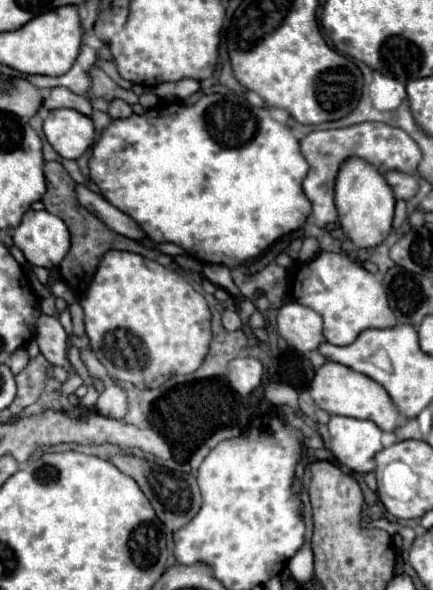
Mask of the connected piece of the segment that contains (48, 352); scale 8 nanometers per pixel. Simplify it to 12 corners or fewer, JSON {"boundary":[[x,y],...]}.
{"boundary":[[41,315],[35,335],[51,365],[77,375],[67,359],[67,333],[57,317]]}

